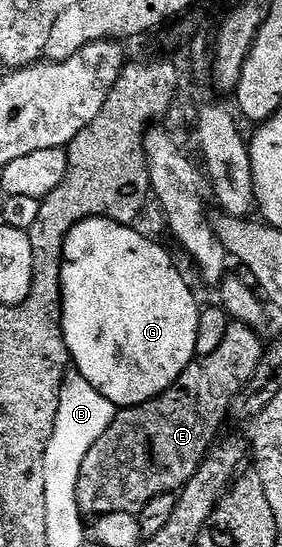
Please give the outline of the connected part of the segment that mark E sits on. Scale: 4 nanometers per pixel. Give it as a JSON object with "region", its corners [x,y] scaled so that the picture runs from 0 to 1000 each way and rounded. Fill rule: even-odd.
{"region":[[[812,587],[801,600],[801,616],[787,620],[780,634],[741,647],[706,649],[706,653],[670,665],[660,680],[645,680],[645,687],[631,687],[631,695],[596,715],[553,728],[535,728],[525,735],[429,748],[415,755],[411,766],[390,775],[390,782],[376,782],[376,790],[326,814],[319,826],[305,826],[305,841],[291,841],[291,856],[277,863],[277,885],[270,892],[270,914],[287,941],[337,951],[362,940],[401,940],[404,936],[482,940],[511,931],[521,918],[546,914],[546,907],[606,903],[652,890],[681,876],[688,863],[702,863],[702,856],[723,846],[723,839],[738,835],[738,824],[752,821],[759,810],[770,806],[773,795],[766,792],[777,790],[780,777],[794,771],[794,762],[812,762],[816,751],[826,748],[826,737],[869,718],[872,707],[894,697],[894,689],[904,687],[904,676],[915,673],[943,638],[940,627],[922,627],[922,618],[926,612],[872,592]]]}

